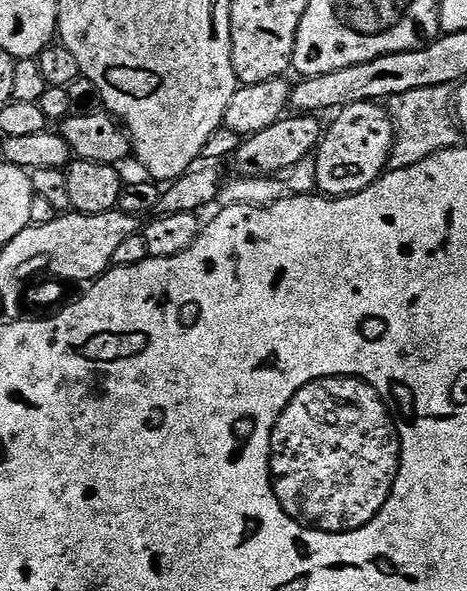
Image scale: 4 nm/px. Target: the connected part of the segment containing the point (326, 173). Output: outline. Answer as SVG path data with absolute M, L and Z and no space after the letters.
M359 103L343 108L332 123L332 128L323 132L315 152L317 188L325 196L339 197L356 195L362 189L374 185L385 174L396 144L396 124L393 123L387 106L375 103Z

